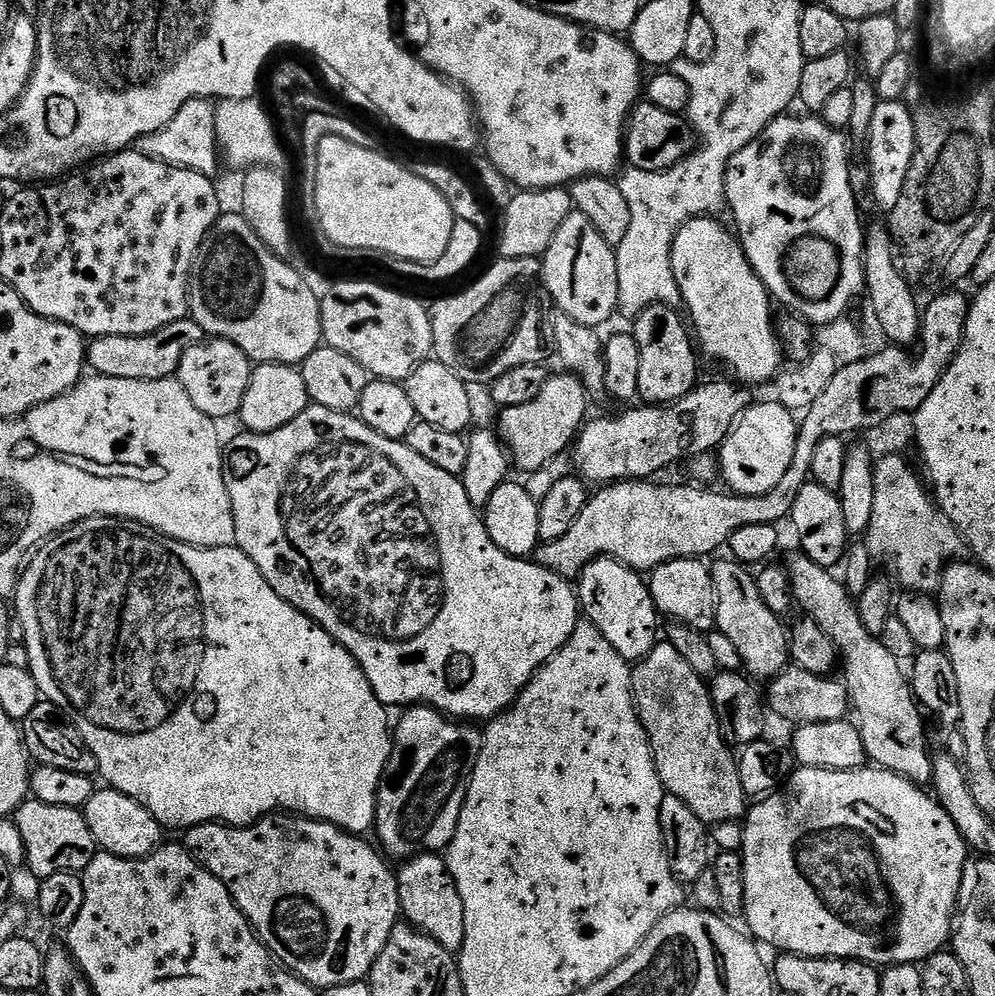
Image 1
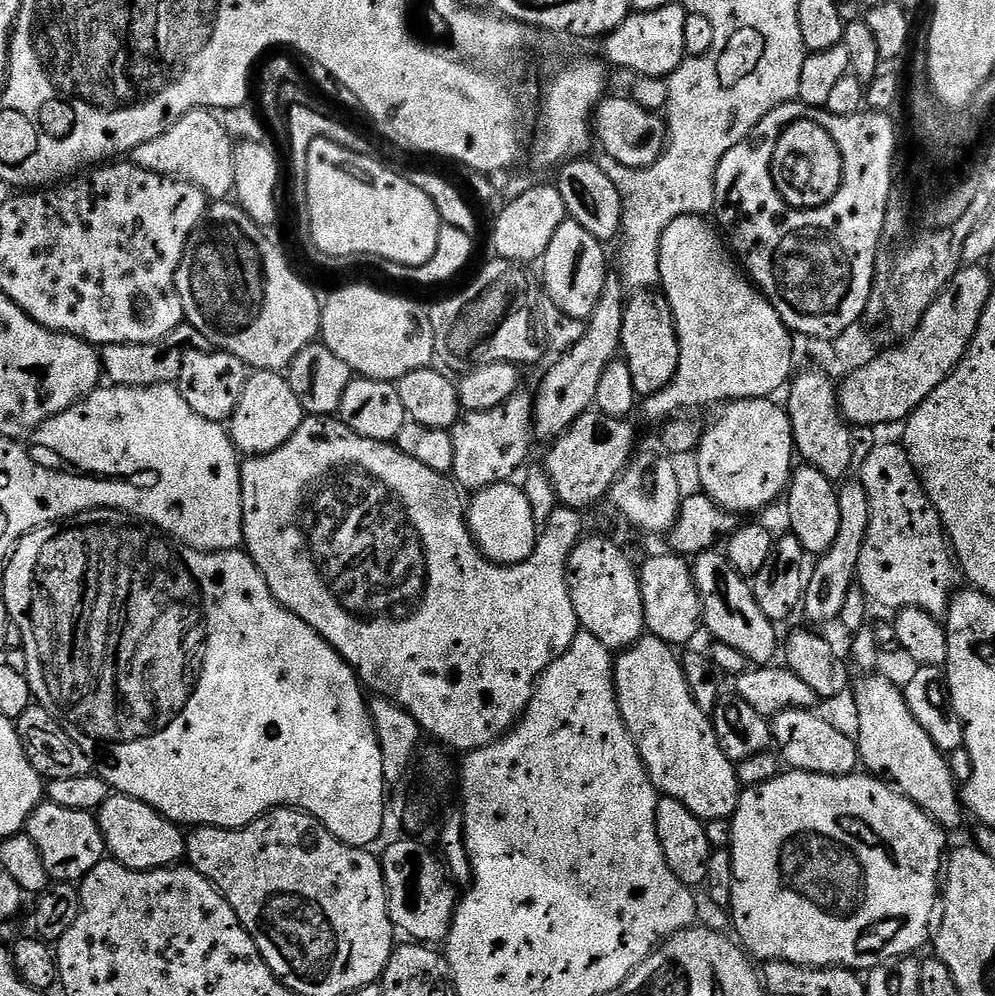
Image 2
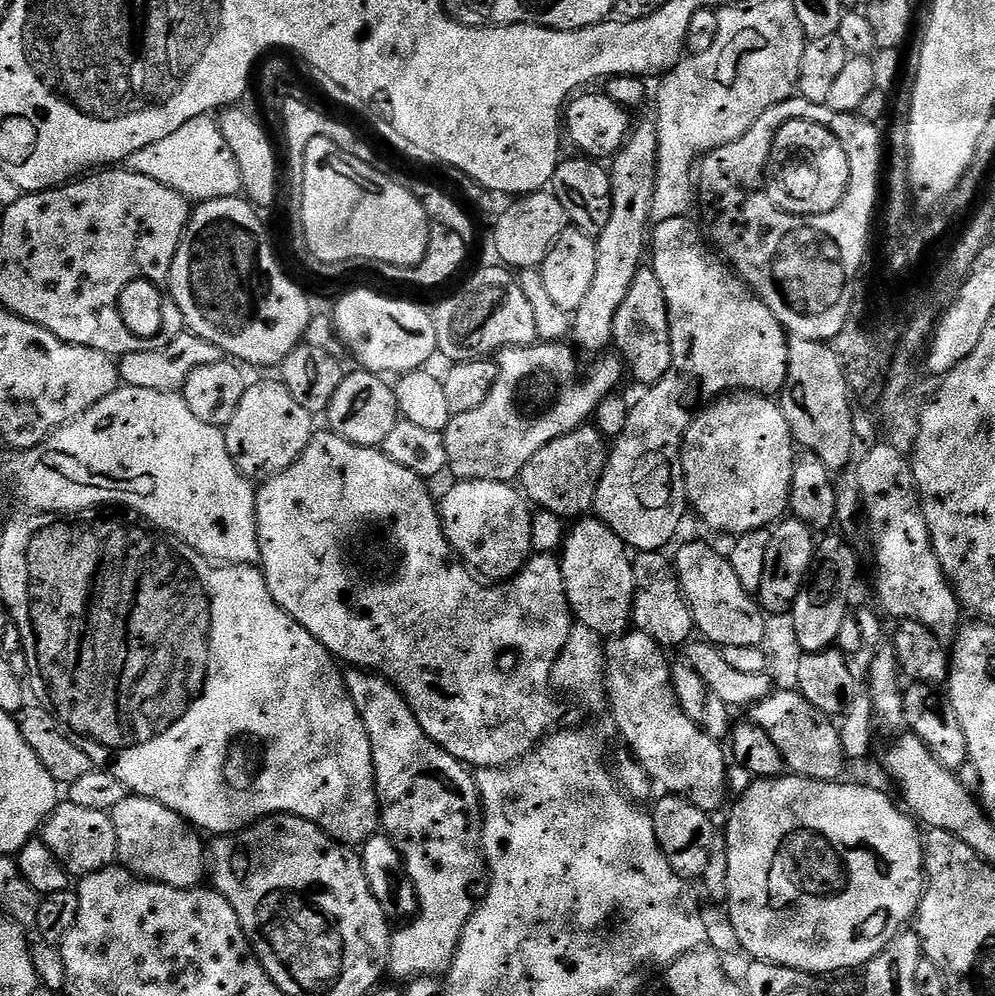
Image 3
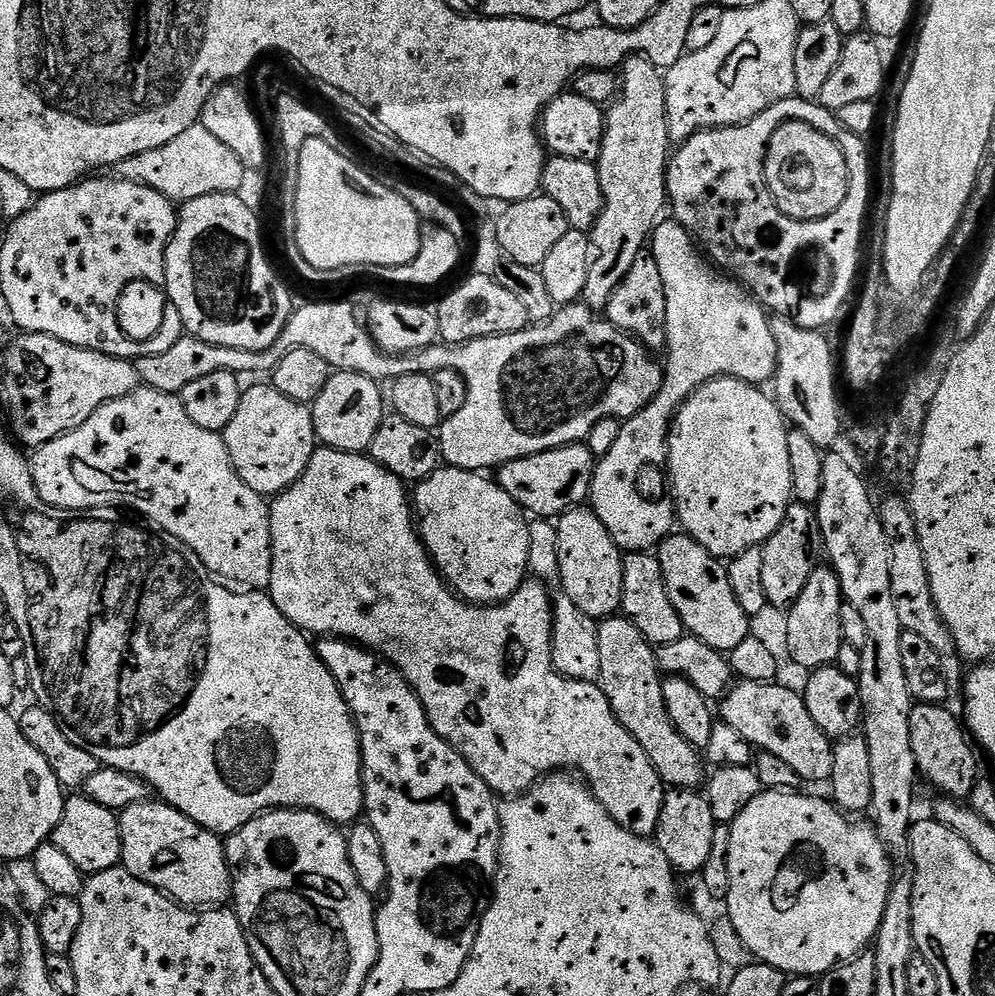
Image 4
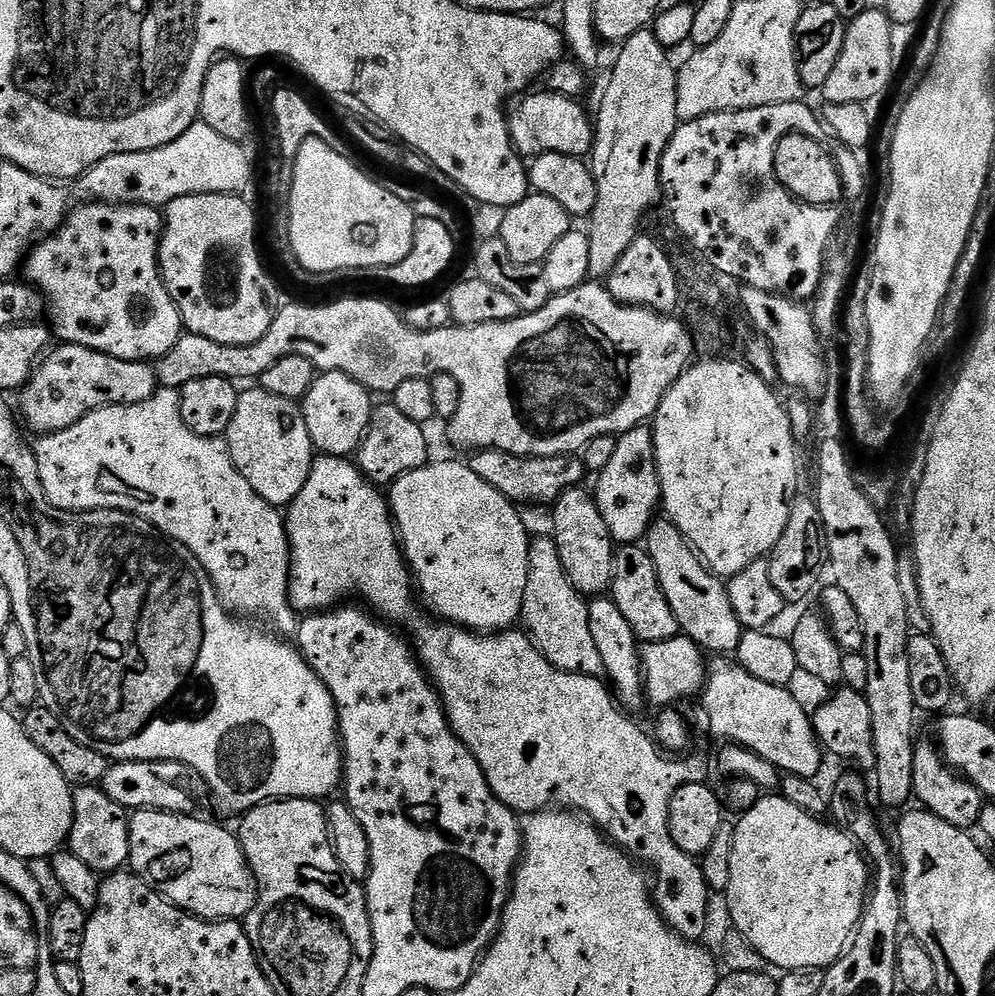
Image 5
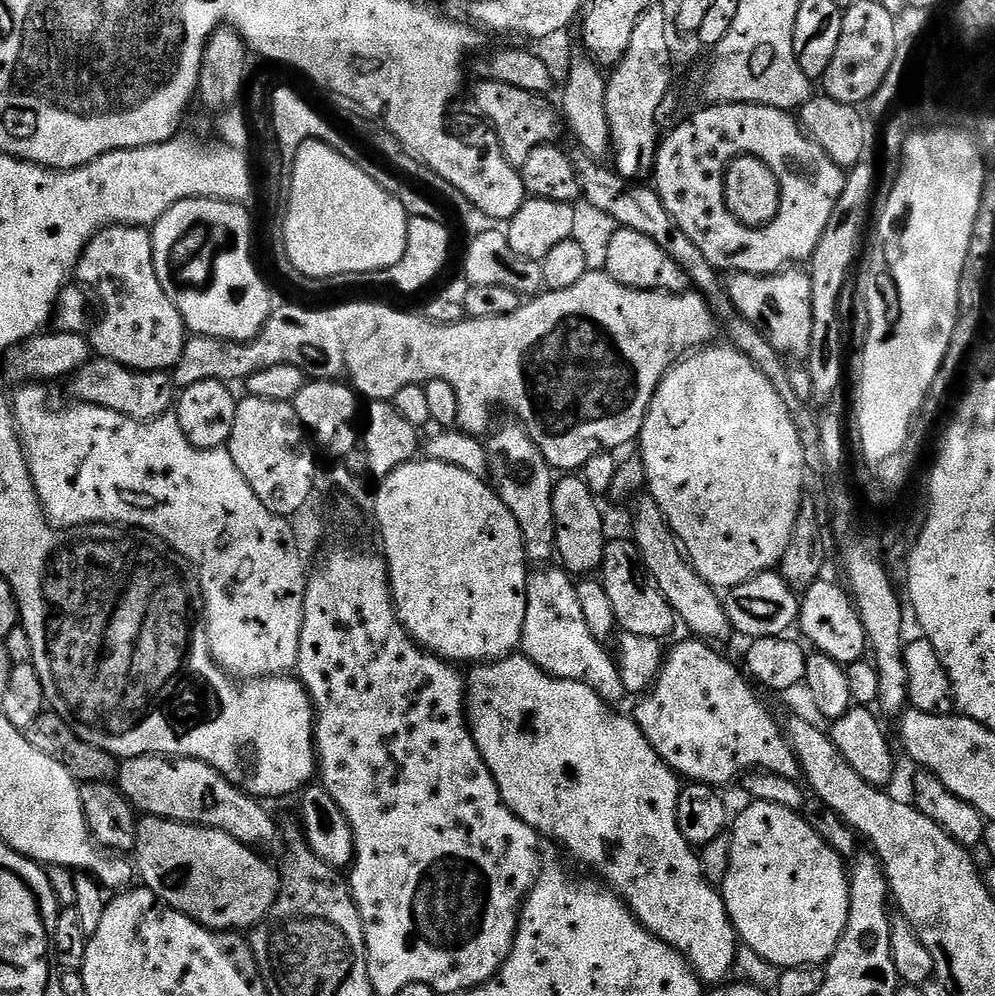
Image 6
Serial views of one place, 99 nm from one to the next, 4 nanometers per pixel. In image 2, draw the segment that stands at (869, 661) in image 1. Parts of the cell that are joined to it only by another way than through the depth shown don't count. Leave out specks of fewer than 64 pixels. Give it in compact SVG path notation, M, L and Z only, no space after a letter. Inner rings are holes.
M881 674L861 675L859 677L861 680L858 681L857 684L855 681L854 684L854 692L856 688L856 728L860 731L860 736L857 735L855 737L855 742L860 754L860 764L863 765L863 767L868 767L865 769L867 769L871 775L891 784L896 791L901 792L906 798L910 798L910 802L917 804L919 808L924 811L929 818L935 820L941 828L951 830L951 828L958 827L959 824L963 822L964 816L966 817L966 809L962 803L961 797L958 795L958 785L956 783L956 779L954 778L954 774L950 770L945 753L937 750L934 746L934 742L930 742L930 734L926 734L926 730L922 730L922 726L918 726L918 718L914 718L914 714L910 714L910 706L904 697L903 687L901 687L899 683L896 685L894 681L887 680L886 677L880 675Z

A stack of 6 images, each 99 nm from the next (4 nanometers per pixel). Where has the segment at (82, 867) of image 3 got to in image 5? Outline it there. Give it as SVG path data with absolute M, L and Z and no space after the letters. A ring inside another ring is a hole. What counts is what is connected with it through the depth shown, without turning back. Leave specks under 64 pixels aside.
M91 784L72 789L72 825L66 841L67 851L74 854L98 874L119 872L128 864L130 854L129 809L118 806L103 788Z

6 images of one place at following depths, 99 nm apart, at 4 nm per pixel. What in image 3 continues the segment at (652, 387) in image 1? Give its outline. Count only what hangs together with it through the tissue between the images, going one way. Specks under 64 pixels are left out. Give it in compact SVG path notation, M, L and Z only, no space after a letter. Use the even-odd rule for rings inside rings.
M642 266L638 274L634 274L634 282L630 285L622 306L618 306L617 316L614 317L612 344L630 376L638 383L644 384L643 386L657 384L662 374L670 370L672 343L666 295L651 266Z

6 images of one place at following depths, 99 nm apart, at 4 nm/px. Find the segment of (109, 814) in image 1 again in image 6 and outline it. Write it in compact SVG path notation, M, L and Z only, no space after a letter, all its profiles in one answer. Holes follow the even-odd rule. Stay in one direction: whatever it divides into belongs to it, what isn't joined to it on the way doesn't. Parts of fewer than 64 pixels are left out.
M144 816L136 826L136 850L134 853L134 868L142 879L143 887L149 888L150 891L164 901L164 903L176 908L179 912L184 912L191 920L197 920L199 924L203 924L205 928L213 929L217 932L235 933L237 930L251 930L256 925L263 922L267 918L268 912L274 906L274 902L280 897L281 877L259 856L259 851L253 850L249 845L238 842L234 838L230 838L230 834L219 832L217 828L202 828L199 824L179 824L177 820L163 820L157 816Z

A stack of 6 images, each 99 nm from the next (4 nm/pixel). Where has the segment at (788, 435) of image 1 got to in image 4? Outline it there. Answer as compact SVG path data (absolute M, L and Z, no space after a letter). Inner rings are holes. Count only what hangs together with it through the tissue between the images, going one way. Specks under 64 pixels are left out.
M719 376L717 380L703 384L693 396L680 407L680 413L672 421L672 431L668 433L668 474L672 486L672 497L676 500L676 518L679 527L687 536L694 538L694 542L701 544L706 551L717 558L731 558L742 554L751 548L764 545L782 526L786 518L786 510L793 503L792 479L790 478L790 446L788 445L788 429L783 412L779 404L771 395L768 396L757 385L748 384L744 380L735 380L732 376Z

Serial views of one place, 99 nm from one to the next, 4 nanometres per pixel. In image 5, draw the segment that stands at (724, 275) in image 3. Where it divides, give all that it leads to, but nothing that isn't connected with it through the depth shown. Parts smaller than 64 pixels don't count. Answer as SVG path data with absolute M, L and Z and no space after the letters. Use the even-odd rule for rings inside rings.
M641 426L623 432L618 437L615 453L610 462L595 480L596 505L602 514L602 522L606 522L610 530L613 541L617 545L643 541L647 537L648 527L657 519L662 508L660 475L656 469L656 451L651 427Z

